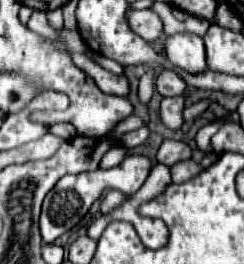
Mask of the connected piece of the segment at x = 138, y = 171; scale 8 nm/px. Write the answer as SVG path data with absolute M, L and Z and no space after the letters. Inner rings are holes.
M129 154L123 163L111 169L95 169L95 171L87 171L87 173L61 177L61 181L45 195L45 201L43 201L43 211L41 211L41 219L39 219L39 229L41 229L43 241L53 243L57 237L61 237L69 229L73 229L85 217L85 213L89 211L93 201L99 199L99 195L105 189L119 189L127 195L137 193L137 189L145 183L150 171L151 161L145 155Z

